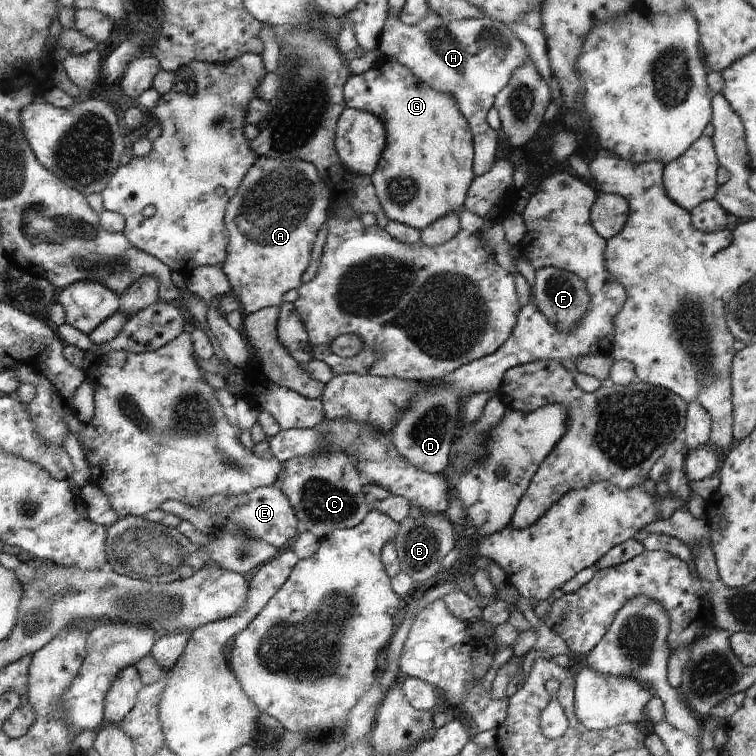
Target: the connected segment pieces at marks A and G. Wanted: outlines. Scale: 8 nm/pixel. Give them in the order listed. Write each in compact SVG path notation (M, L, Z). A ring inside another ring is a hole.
M260 156L248 168L242 184L226 206L224 222L230 242L226 246L227 258L222 266L231 294L240 302L248 316L267 307L278 306L286 292L297 290L303 284L302 276L312 261L312 250L318 232L328 220L328 206L330 190L320 178L316 166L310 162Z
M384 56L377 60L371 70L351 75L346 80L343 98L345 107L372 112L384 122L386 146L382 150L378 166L375 166L371 182L389 221L400 222L422 231L448 212L460 214L464 210L468 190L475 178L473 137L466 118L460 114L452 96L436 92L428 84L420 82L414 74L410 74L408 68Z

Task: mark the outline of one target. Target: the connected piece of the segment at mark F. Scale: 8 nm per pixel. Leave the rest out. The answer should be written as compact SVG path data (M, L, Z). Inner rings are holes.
M536 266L536 280L534 286L531 287L533 299L532 301L540 308L540 312L558 326L560 332L570 332L574 328L574 324L586 314L584 310L590 308L590 294L584 286L584 282L566 270L560 270L555 267L545 268Z

